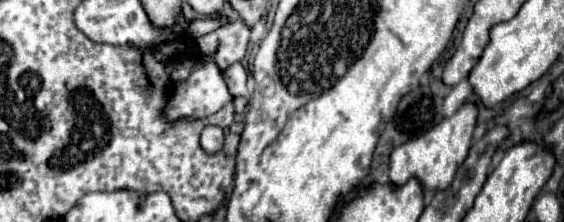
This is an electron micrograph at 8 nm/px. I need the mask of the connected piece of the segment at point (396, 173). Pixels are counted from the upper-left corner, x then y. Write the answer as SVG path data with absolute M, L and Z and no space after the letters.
M465 102L451 118L449 116L443 118L429 132L397 146L391 154L391 164L389 164L391 166L391 172L389 172L391 182L395 186L401 186L411 176L415 176L415 178L421 180L425 190L445 190L451 184L457 168L467 158L467 152L469 152L471 140L473 140L475 124L477 124L477 104Z

